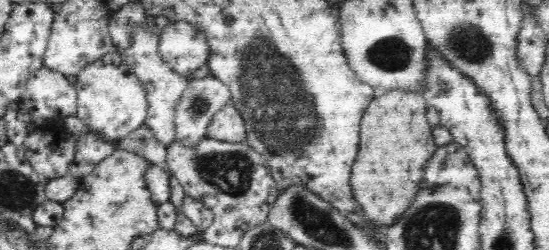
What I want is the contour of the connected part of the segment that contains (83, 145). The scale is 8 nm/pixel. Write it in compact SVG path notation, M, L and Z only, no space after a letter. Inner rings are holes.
M89 131L75 139L76 153L69 167L69 176L81 178L91 174L92 170L114 151L114 143L101 140Z

